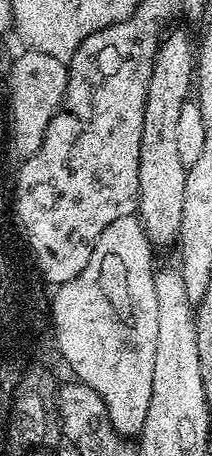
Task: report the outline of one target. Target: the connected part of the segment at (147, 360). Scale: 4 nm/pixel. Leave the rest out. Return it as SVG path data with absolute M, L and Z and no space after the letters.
M137 216L116 219L116 223L108 223L108 227L104 227L104 235L96 239L96 247L92 251L92 259L88 259L88 267L84 267L84 271L80 271L76 279L66 283L66 289L58 292L58 306L56 306L56 313L59 316L58 336L61 339L61 345L66 349L67 359L74 361L74 369L79 369L82 377L88 378L91 384L94 384L104 395L112 427L119 435L127 439L137 438L141 434L145 413L148 411L148 399L152 395L150 380L152 379L152 367L156 363L156 331L160 331L160 307L156 303L156 283L154 282L156 264L154 265L153 252L155 253L155 250L146 238L146 232L142 230L142 222Z

